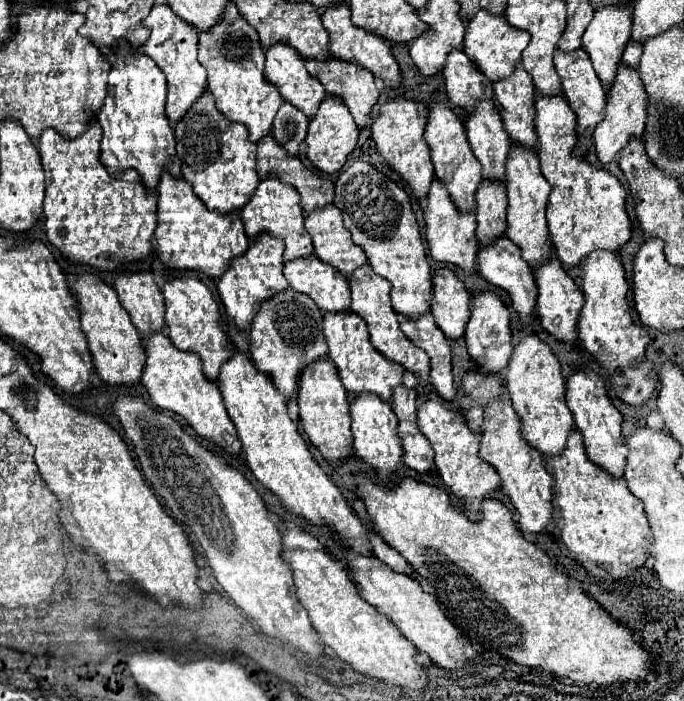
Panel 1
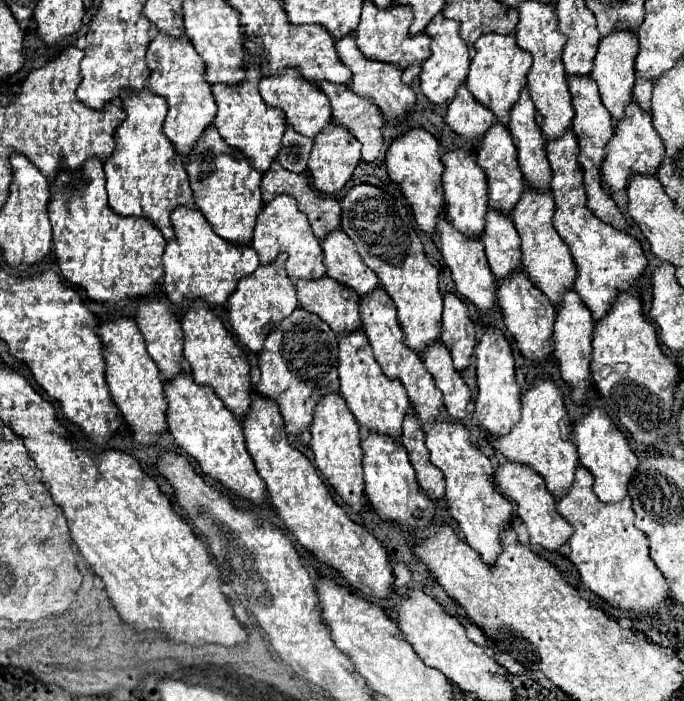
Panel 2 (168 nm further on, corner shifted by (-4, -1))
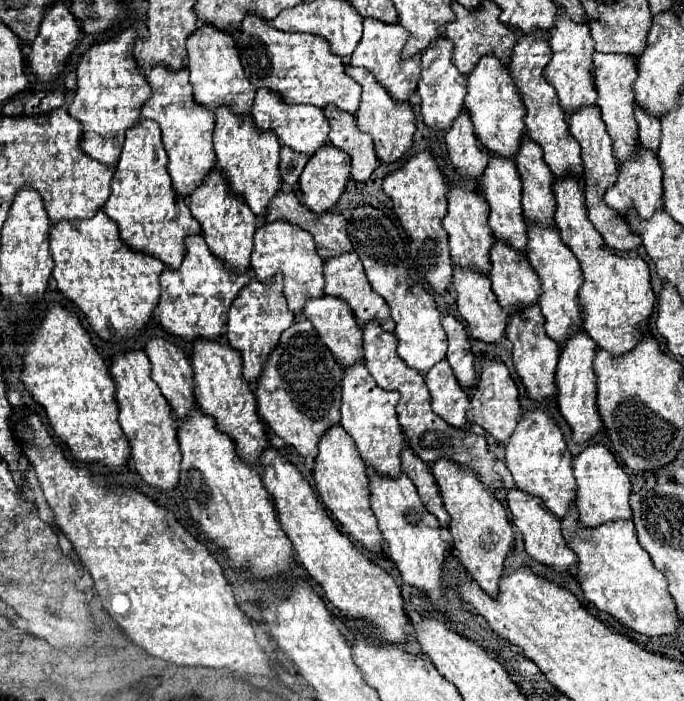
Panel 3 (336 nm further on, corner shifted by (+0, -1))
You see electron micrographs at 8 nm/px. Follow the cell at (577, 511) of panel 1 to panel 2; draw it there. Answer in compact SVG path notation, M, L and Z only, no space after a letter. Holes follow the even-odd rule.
M576 468L576 478L560 500L556 500L558 512L570 522L574 534L568 538L568 558L576 564L582 582L602 600L612 606L646 614L656 610L668 596L668 580L656 568L650 558L648 536L634 526L632 500L626 496L616 504L606 504L592 492L594 478L584 468Z

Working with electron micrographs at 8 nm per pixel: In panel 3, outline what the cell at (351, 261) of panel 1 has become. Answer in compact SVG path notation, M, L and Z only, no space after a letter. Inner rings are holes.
M346 252L346 254L340 254L332 260L328 260L324 264L324 280L326 280L326 286L324 286L324 292L330 294L330 296L336 296L340 300L344 300L354 316L356 316L356 322L360 326L368 324L368 322L378 322L382 324L382 328L386 332L392 332L394 330L394 320L390 318L390 312L388 312L388 304L372 290L372 286L368 284L368 278L364 274L364 268L362 268L362 262L360 258L356 256L356 252Z

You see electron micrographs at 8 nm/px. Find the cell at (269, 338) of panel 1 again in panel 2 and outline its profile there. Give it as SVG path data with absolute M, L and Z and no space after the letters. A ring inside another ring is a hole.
M296 308L296 312L292 312L290 316L286 316L264 340L264 348L258 354L258 368L260 368L260 382L256 384L256 390L272 400L278 402L280 412L284 416L286 422L286 430L288 434L300 434L300 430L310 428L312 422L312 414L314 408L318 404L318 400L328 394L328 392L336 392L338 386L338 338L332 332L332 328L328 324L324 324L324 320L320 320L320 316L304 310L304 308Z

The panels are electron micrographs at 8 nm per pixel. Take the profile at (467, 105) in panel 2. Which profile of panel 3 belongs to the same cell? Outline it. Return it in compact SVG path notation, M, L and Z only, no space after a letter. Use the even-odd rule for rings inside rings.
M462 112L454 126L444 136L448 146L448 156L454 170L464 178L480 178L488 166L490 152L484 150L480 140L474 136L474 126L468 112Z

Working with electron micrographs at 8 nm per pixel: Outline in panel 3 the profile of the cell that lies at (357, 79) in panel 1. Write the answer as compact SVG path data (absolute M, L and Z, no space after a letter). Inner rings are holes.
M336 106L324 108L324 116L330 124L330 142L352 158L350 178L354 182L366 182L378 162L372 138L358 130L352 114L342 112Z

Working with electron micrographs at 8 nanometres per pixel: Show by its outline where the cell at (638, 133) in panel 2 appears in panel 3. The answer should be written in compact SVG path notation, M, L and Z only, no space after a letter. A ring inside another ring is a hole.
M644 146L638 148L636 152L636 160L622 164L618 170L618 184L608 188L604 200L616 210L620 212L620 216L626 216L630 210L634 210L640 218L650 218L658 208L664 206L662 202L664 198L664 190L662 190L662 168L658 164L658 158L654 152L646 150Z

